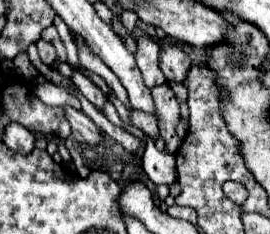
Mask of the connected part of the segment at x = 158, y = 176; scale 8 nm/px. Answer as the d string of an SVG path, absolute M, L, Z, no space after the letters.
M145 135L146 146L145 154L141 158L143 162L143 170L145 174L149 176L149 180L155 184L155 186L173 186L175 182L175 154L171 152L165 152L165 150L157 150L153 140Z

